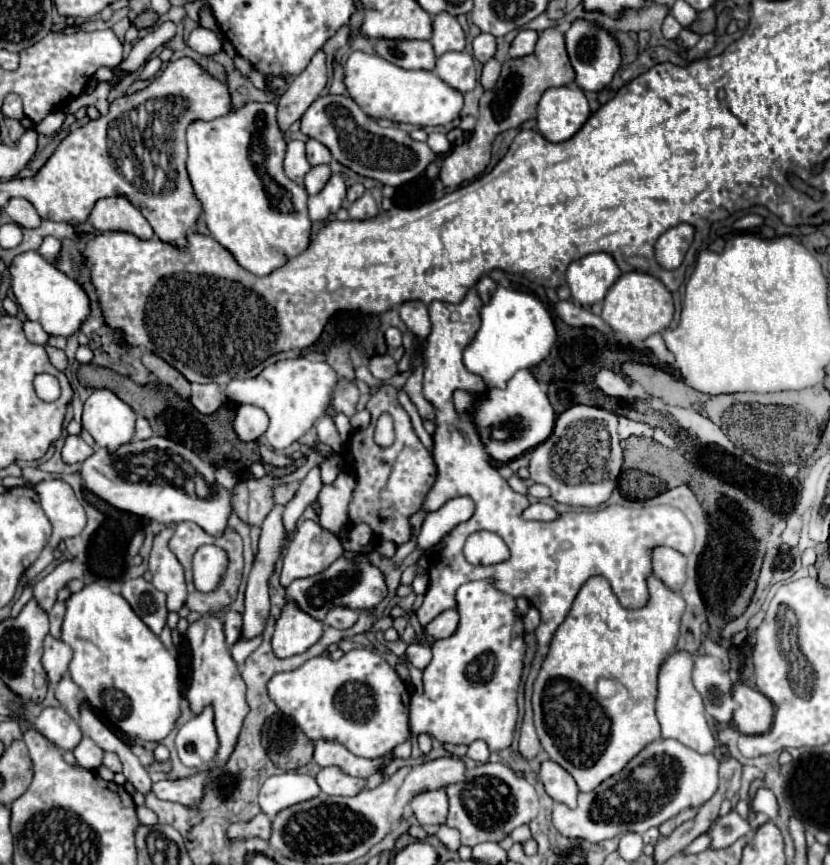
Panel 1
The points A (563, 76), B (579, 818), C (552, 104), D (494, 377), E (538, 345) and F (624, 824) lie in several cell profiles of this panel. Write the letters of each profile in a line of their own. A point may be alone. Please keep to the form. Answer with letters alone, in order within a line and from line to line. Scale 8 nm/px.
A
B F
C
D E

